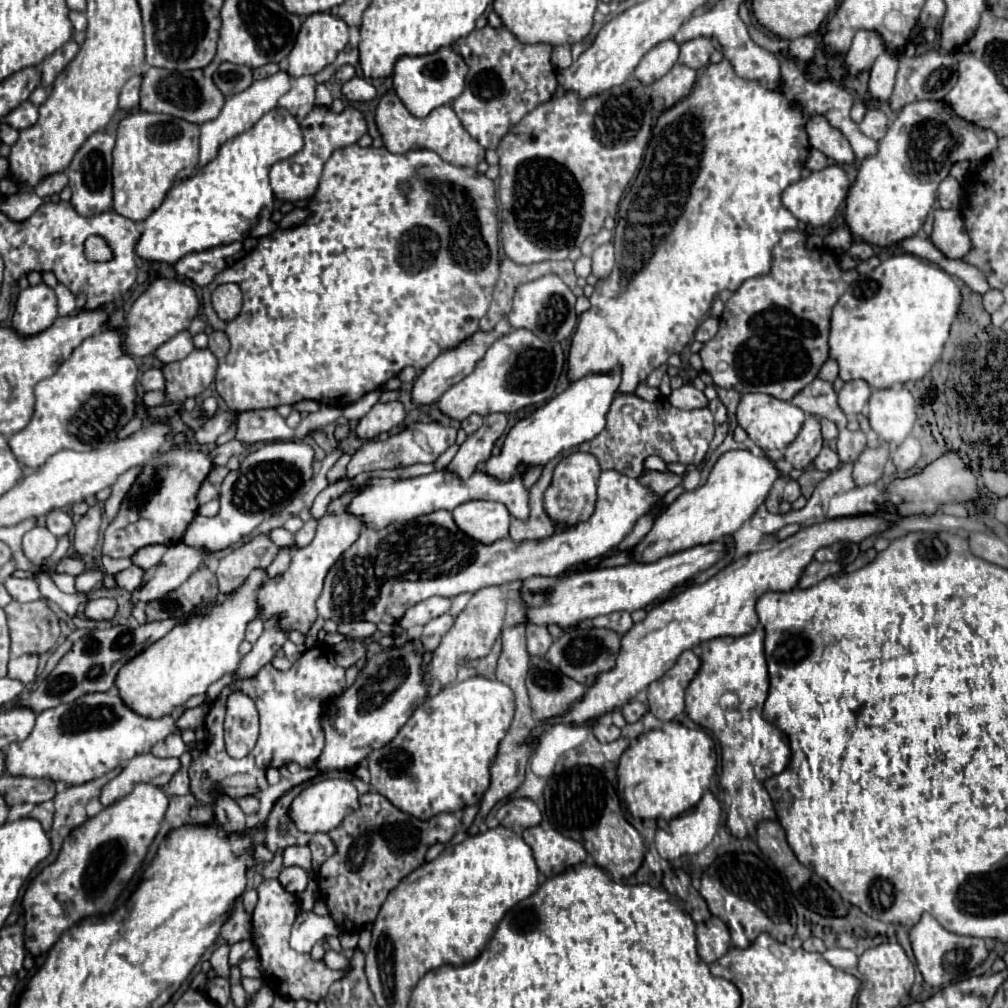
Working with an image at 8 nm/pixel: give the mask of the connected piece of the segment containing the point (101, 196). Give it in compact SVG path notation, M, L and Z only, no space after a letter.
M105 131L93 133L81 149L75 153L71 165L67 167L69 187L73 191L71 205L79 215L101 215L105 211L111 211L113 205L113 193L111 193L111 149L113 149L115 137L111 137Z

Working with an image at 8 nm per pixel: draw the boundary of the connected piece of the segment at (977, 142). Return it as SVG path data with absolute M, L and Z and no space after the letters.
M925 101L925 103L905 105L899 117L889 127L887 135L879 141L879 153L869 159L863 159L859 167L859 175L849 189L845 223L853 239L861 239L877 247L889 247L907 237L913 237L923 227L927 213L933 209L937 187L949 175L949 167L955 161L983 161L997 147L997 141L999 137L993 131L977 127L957 117L947 103Z

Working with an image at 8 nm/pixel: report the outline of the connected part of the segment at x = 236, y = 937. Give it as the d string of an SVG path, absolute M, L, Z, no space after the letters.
M243 895L235 899L227 921L221 925L221 937L229 945L243 939L251 939L251 915L243 909Z

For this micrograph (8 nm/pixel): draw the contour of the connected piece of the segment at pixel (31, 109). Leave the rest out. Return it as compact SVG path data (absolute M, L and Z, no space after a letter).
M25 101L19 107L15 107L3 121L9 123L13 129L21 131L21 129L27 129L27 127L35 125L37 123L37 117L39 117L37 115L37 107L31 101Z

